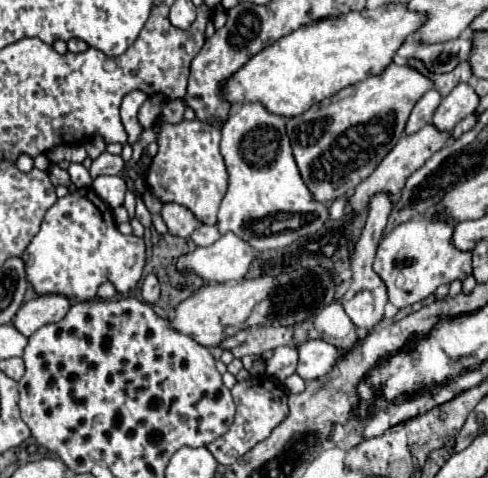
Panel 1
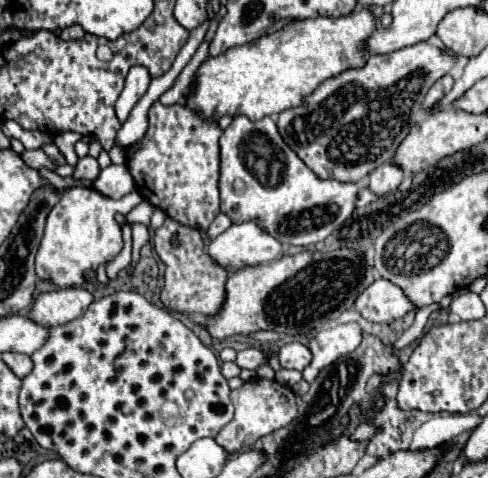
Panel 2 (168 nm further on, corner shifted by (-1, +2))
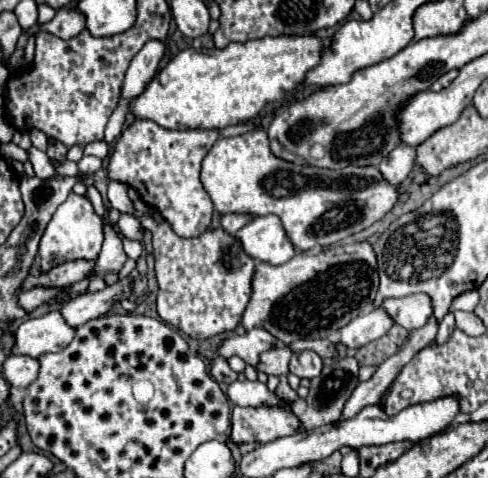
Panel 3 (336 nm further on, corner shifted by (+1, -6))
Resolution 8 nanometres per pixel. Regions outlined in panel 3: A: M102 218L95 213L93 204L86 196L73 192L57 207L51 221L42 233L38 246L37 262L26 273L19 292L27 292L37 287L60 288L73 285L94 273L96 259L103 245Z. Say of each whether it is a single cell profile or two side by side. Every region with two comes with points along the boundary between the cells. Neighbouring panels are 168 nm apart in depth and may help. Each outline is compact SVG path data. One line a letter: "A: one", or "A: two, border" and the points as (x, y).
A: two, border (95, 260), (84, 258), (66, 259), (46, 270), (41, 268), (36, 262)

